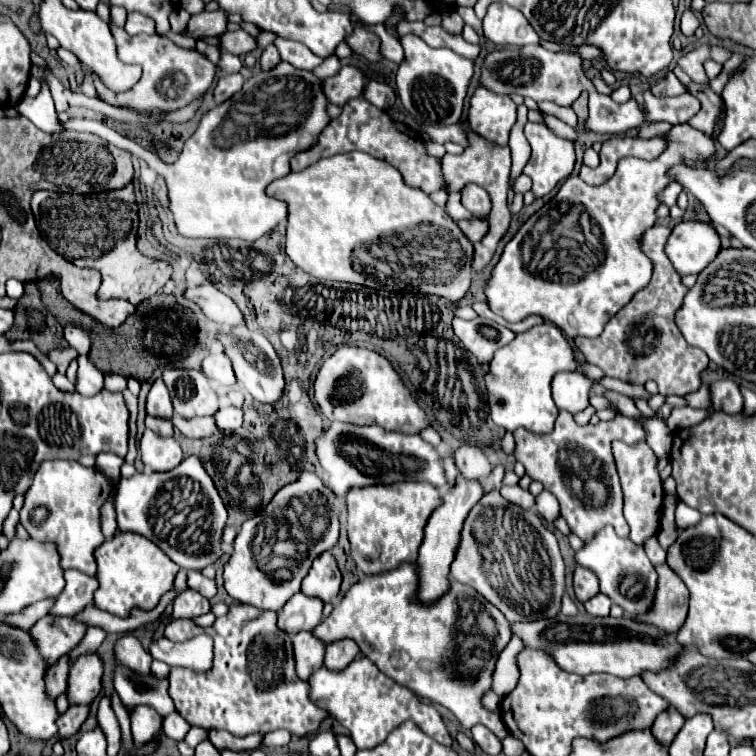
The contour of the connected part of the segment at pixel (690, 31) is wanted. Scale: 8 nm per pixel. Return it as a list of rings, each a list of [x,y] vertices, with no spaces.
[[[686,10],[686,12],[682,14],[682,24],[680,24],[682,34],[684,34],[684,36],[692,36],[698,27],[698,20],[696,20],[694,12],[692,12],[692,10]]]

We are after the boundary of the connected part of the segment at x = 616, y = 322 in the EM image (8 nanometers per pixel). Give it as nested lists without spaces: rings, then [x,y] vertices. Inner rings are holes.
[[[652,226],[640,238],[640,248],[652,258],[652,280],[648,286],[636,292],[636,296],[610,318],[604,332],[598,338],[576,338],[576,348],[586,356],[590,364],[604,370],[606,376],[618,378],[630,384],[646,384],[654,380],[660,394],[684,396],[700,388],[700,374],[708,366],[708,356],[690,346],[674,324],[674,312],[680,308],[688,288],[680,284],[680,276],[674,272],[670,260],[664,254],[664,242],[670,236],[670,228]]]

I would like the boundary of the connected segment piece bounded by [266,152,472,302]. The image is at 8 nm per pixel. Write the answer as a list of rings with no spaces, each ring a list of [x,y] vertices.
[[[364,152],[330,156],[300,172],[290,172],[276,178],[268,184],[266,194],[286,202],[288,206],[286,254],[298,268],[318,280],[376,286],[376,282],[368,282],[360,270],[354,270],[352,250],[372,246],[384,238],[394,238],[404,230],[416,230],[416,226],[424,226],[424,222],[428,222],[428,226],[448,230],[448,234],[460,242],[460,266],[456,266],[456,278],[452,278],[452,282],[436,282],[436,286],[428,286],[428,294],[444,296],[450,302],[460,302],[470,288],[472,244],[454,220],[428,198],[426,192],[406,186],[400,172],[378,158]]]

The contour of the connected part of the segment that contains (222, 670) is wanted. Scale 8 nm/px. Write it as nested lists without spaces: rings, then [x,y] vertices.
[[[232,604],[230,612],[210,628],[202,628],[192,620],[170,620],[164,628],[164,636],[174,642],[190,640],[198,634],[208,634],[214,640],[214,666],[210,672],[198,674],[186,668],[172,668],[170,672],[170,696],[176,704],[178,714],[190,724],[206,730],[228,730],[234,736],[246,736],[252,732],[272,732],[278,728],[288,730],[290,734],[304,736],[314,732],[326,712],[312,702],[308,704],[308,684],[296,678],[294,658],[292,658],[292,638],[276,626],[276,612],[256,610],[248,604]]]

